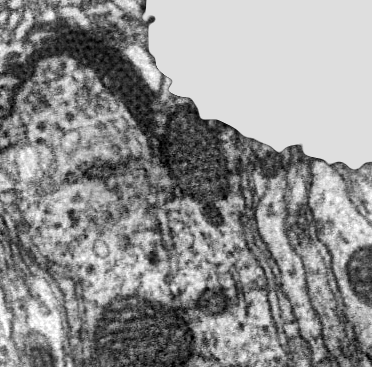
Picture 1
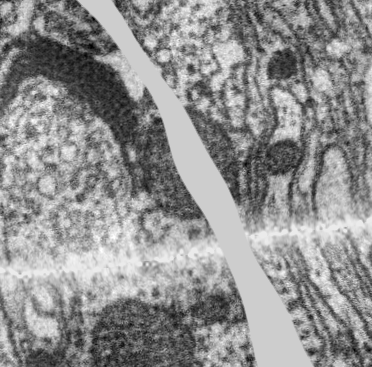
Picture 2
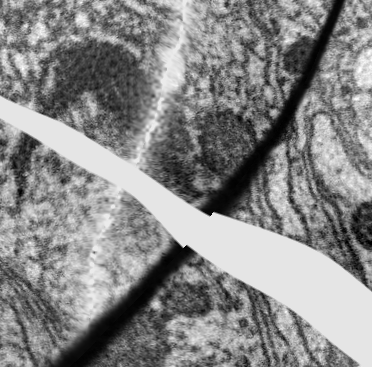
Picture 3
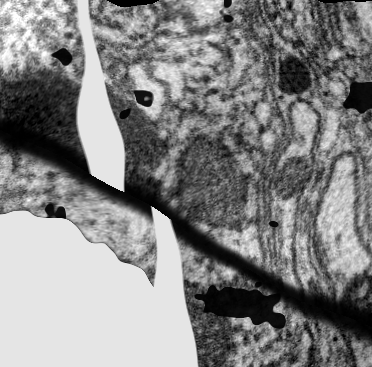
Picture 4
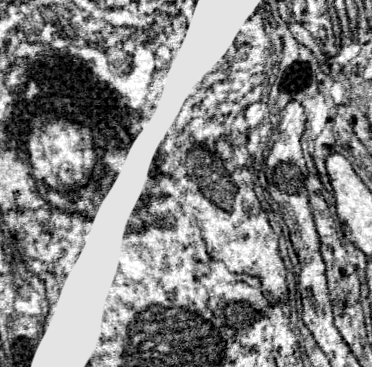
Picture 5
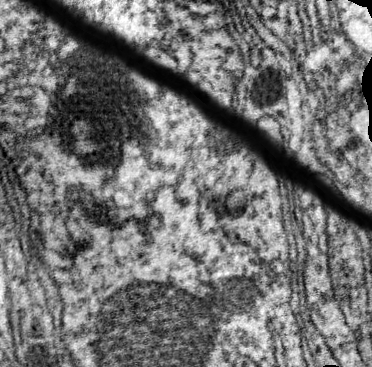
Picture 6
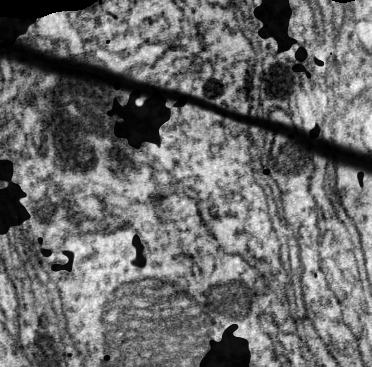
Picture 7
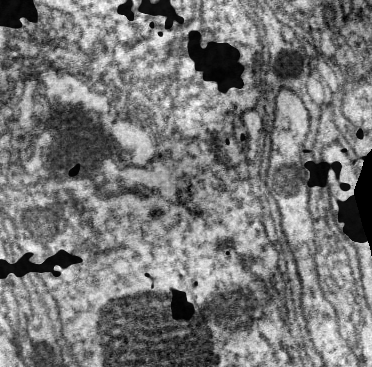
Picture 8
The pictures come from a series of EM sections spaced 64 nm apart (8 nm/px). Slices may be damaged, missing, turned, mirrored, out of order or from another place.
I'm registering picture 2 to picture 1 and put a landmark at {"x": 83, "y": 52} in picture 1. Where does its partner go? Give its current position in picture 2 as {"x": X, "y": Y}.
{"x": 60, "y": 60}

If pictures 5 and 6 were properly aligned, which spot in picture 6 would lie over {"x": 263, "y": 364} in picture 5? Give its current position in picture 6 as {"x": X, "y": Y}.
{"x": 258, "y": 345}

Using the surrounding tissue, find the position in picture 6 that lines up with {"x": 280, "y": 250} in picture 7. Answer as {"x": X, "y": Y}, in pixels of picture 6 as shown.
{"x": 291, "y": 250}

